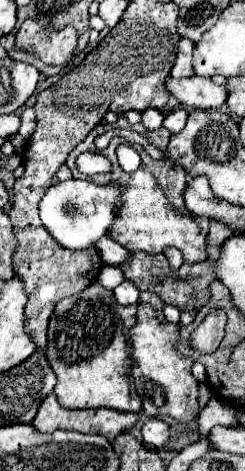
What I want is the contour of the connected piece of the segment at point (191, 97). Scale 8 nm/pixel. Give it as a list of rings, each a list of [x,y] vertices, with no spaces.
[[[188,77],[188,79],[166,79],[168,91],[186,107],[198,109],[222,109],[228,101],[226,87],[216,85],[208,77]]]

